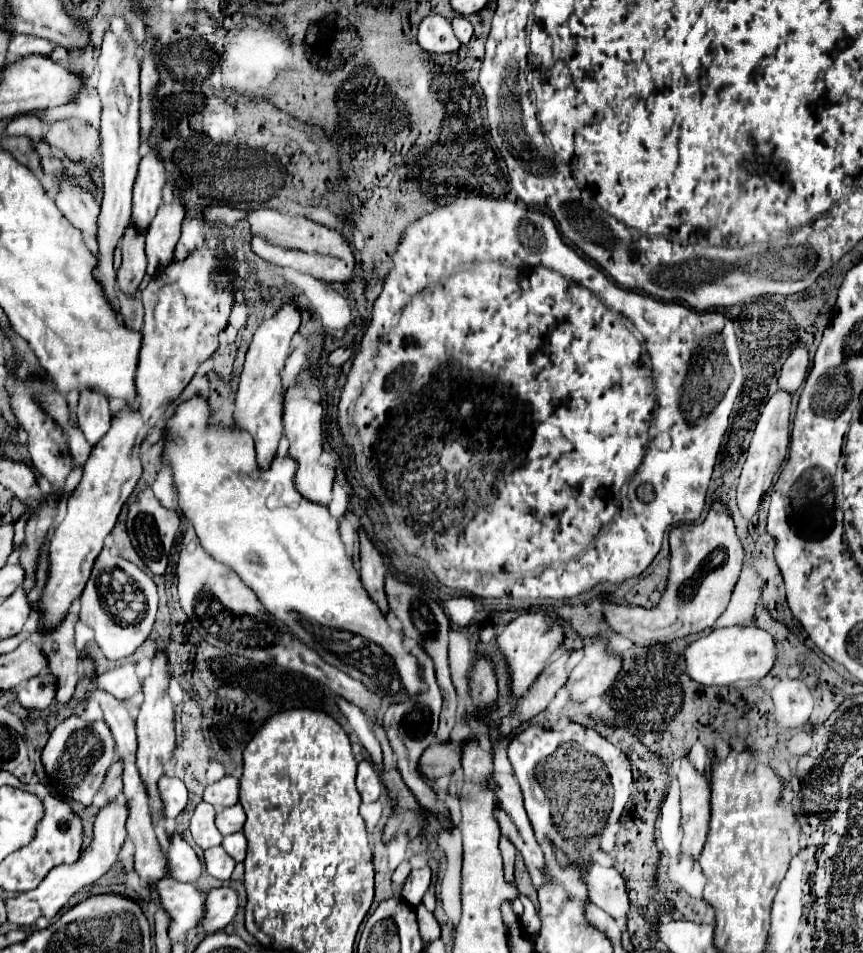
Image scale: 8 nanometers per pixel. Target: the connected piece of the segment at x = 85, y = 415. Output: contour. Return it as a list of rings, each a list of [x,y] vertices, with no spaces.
[[[82,391],[78,403],[78,427],[90,445],[96,445],[110,429],[108,399],[96,391]]]

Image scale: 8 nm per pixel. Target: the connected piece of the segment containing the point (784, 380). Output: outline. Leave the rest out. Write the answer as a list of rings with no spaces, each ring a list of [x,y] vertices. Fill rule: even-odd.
[[[798,345],[790,357],[786,359],[786,363],[782,365],[782,371],[780,371],[780,377],[778,377],[778,387],[780,389],[788,389],[790,393],[794,393],[804,377],[806,377],[806,371],[808,371],[808,347],[806,345]]]

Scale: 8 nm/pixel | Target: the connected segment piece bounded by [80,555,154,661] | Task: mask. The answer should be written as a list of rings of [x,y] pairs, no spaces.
[[[102,555],[102,557],[96,561],[94,573],[92,573],[92,577],[88,579],[86,589],[84,589],[84,593],[82,593],[80,621],[94,629],[94,633],[96,633],[96,643],[98,643],[98,647],[102,649],[102,653],[106,655],[106,659],[110,659],[110,661],[120,661],[120,659],[126,659],[128,655],[132,655],[132,653],[144,643],[144,639],[146,639],[146,637],[150,635],[150,631],[152,631],[154,619],[138,619],[134,625],[126,625],[126,627],[122,627],[122,625],[118,625],[118,623],[108,615],[108,611],[104,609],[104,605],[102,605],[102,601],[100,601],[98,589],[96,589],[96,577],[98,577],[98,571],[100,571],[100,569],[106,569],[106,565],[108,565],[108,571],[110,571],[112,567],[122,567],[122,565],[120,565],[120,559],[112,559],[110,555]]]

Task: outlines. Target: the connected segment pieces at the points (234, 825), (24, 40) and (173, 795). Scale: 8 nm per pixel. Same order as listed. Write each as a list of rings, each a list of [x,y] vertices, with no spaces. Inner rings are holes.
[[[240,803],[216,813],[216,827],[222,835],[232,835],[232,833],[242,831],[244,821],[246,821],[246,813],[242,811]]]
[[[14,35],[10,45],[8,45],[8,55],[10,57],[22,57],[22,55],[32,55],[32,53],[38,53],[38,55],[50,55],[54,51],[54,47],[50,45],[50,41],[44,41],[44,39],[36,39],[36,37],[30,37],[30,35]]]
[[[164,775],[160,779],[160,795],[164,799],[164,815],[168,821],[176,819],[188,803],[188,789],[186,789],[184,781],[180,781],[178,777]]]

